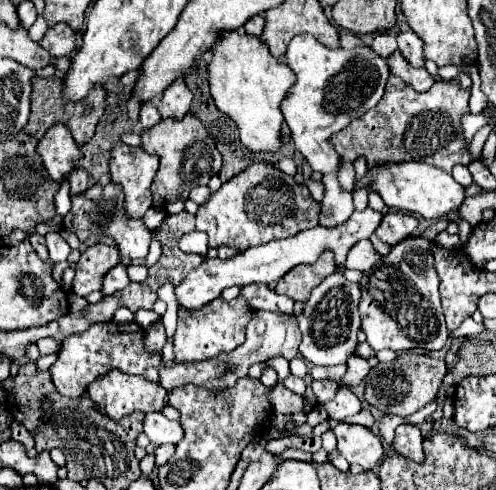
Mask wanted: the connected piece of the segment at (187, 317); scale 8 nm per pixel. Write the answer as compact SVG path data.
M244 296L226 302L216 298L198 310L178 310L178 328L174 334L174 354L176 362L202 362L216 358L218 354L228 354L246 340L246 326L252 318L252 308Z

